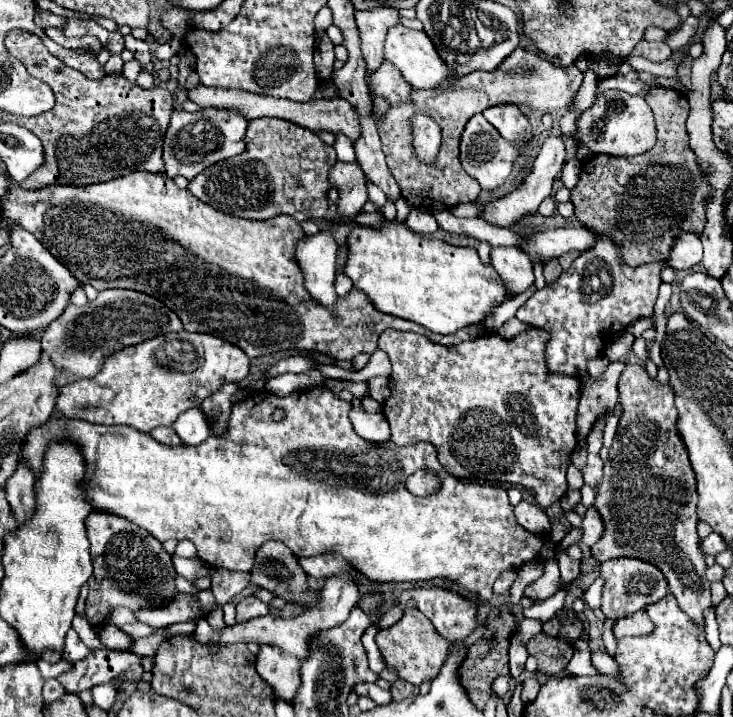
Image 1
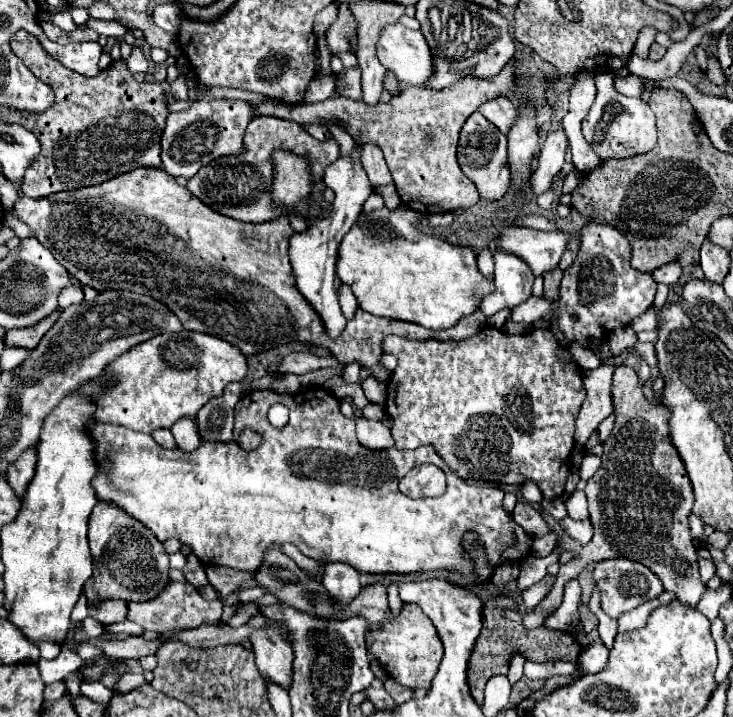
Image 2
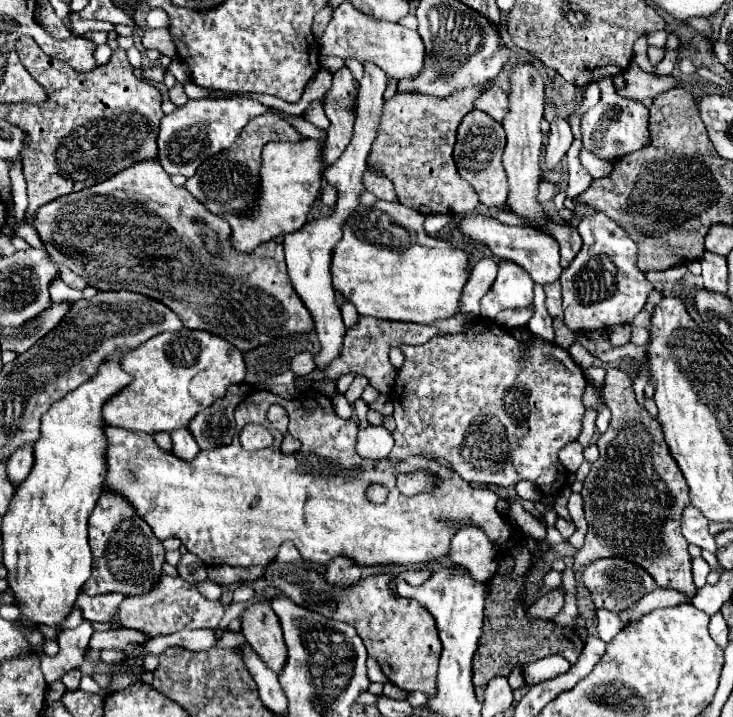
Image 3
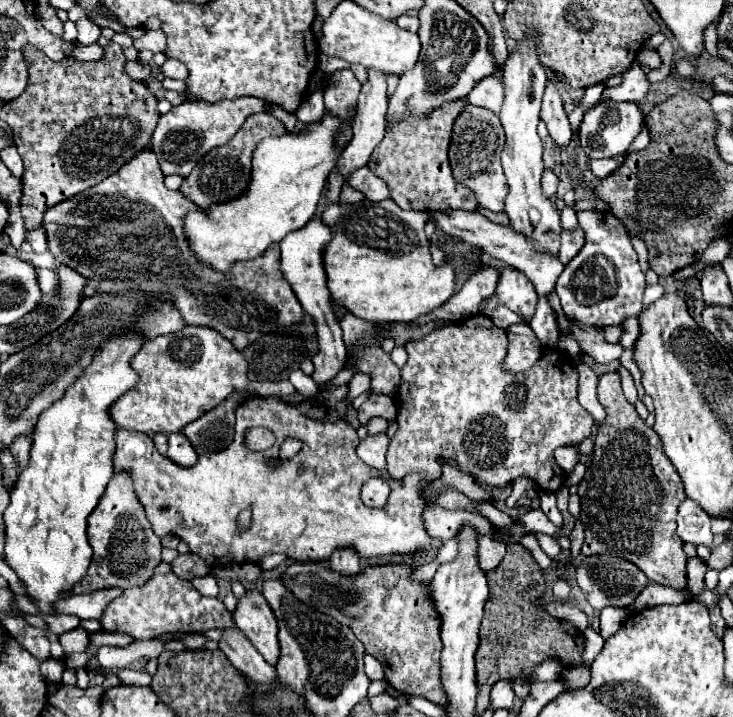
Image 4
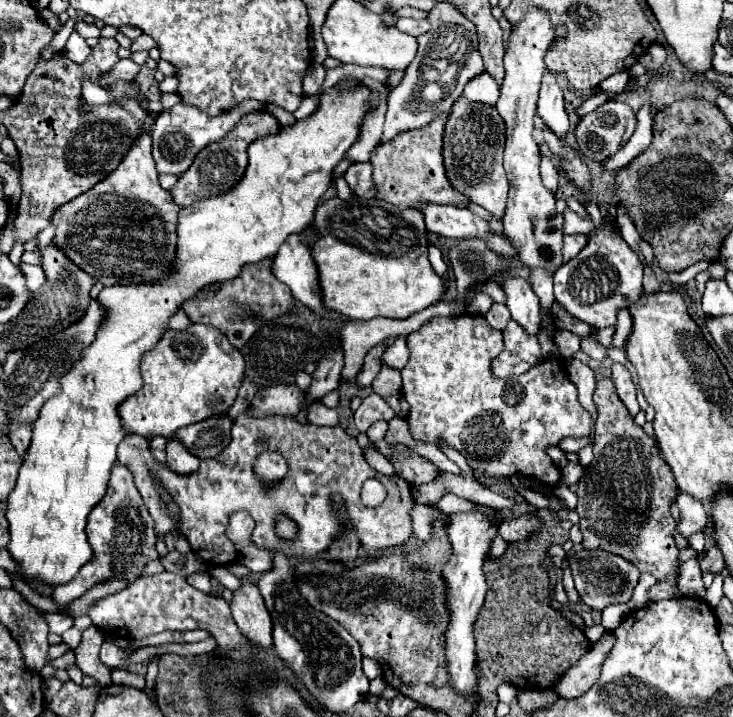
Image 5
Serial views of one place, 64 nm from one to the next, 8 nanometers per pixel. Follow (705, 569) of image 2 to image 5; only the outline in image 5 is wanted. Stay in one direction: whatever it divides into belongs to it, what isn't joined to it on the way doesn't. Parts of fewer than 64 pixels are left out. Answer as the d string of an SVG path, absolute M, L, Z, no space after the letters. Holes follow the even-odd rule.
M690 558L688 562L682 564L680 580L678 580L678 590L684 596L690 596L690 598L704 598L706 588L704 588L702 568L700 568L698 558Z

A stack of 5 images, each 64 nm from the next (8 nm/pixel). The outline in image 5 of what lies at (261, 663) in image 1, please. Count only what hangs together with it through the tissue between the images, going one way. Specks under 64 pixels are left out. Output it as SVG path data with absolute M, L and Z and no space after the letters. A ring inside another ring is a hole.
M242 580L240 590L234 592L232 618L238 624L240 632L260 648L272 648L272 618L264 606L264 598L258 592L256 584Z

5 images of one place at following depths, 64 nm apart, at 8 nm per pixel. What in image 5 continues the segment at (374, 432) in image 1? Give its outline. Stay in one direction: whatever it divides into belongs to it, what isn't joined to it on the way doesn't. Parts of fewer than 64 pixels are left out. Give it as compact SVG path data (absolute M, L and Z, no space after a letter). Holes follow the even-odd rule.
M368 444L368 448L364 448L362 454L364 454L366 462L368 462L374 470L378 470L380 474L394 474L392 464L390 464L386 458L382 458L380 452L376 452L376 446L374 446L374 444Z

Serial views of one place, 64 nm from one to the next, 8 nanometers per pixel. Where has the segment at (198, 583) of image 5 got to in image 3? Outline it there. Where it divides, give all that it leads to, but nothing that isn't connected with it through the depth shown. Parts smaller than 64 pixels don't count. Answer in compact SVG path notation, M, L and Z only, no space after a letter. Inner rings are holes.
M206 580L206 582L202 582L202 584L196 584L196 588L198 588L200 594L206 596L208 600L220 600L220 596L222 596L222 588L220 588L218 584L210 582L210 580Z

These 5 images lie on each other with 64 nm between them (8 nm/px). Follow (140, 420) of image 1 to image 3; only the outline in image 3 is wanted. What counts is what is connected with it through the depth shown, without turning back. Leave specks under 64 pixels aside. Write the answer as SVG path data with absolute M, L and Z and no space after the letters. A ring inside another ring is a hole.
M188 328L174 334L164 332L140 344L122 358L122 368L132 376L132 382L104 402L102 420L108 426L120 426L132 432L146 432L146 434L156 434L162 430L172 432L180 426L186 426L198 412L202 412L214 400L222 398L228 386L242 384L246 376L246 364L242 352L234 344L228 344L226 340L210 332L188 330Z

